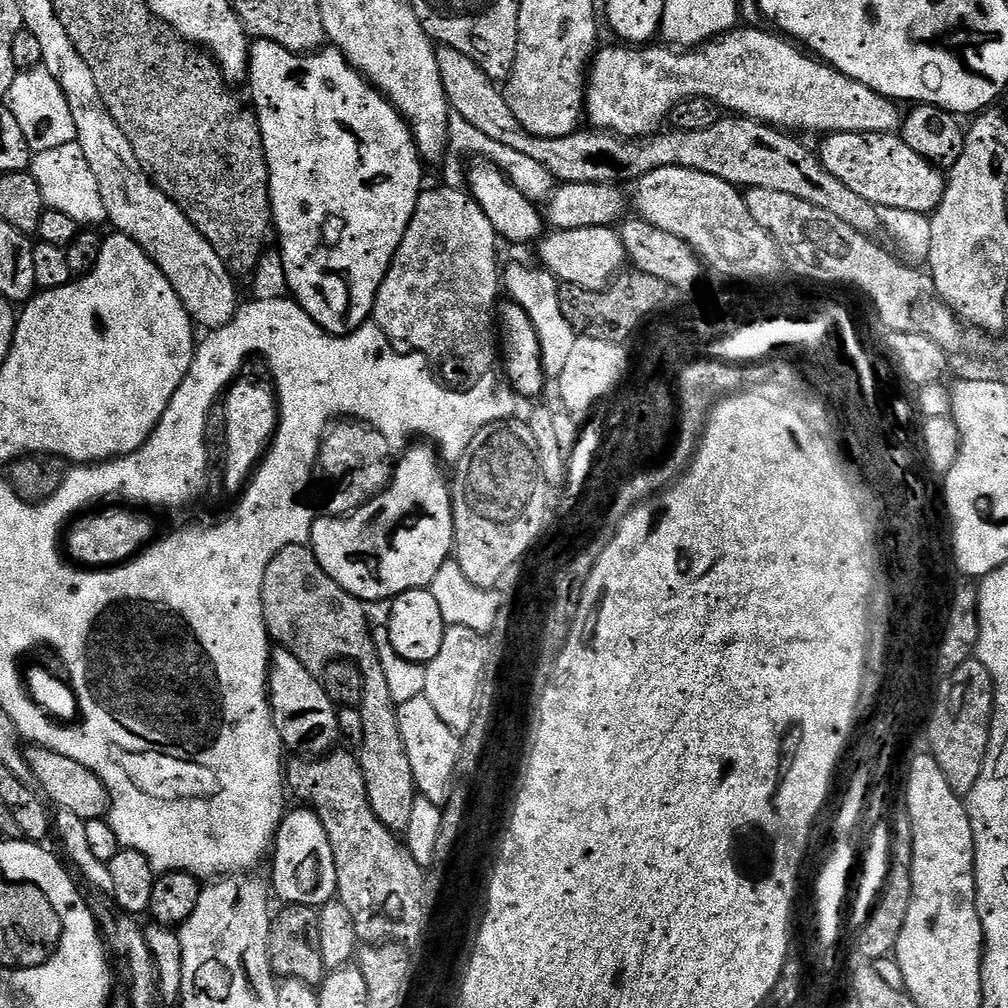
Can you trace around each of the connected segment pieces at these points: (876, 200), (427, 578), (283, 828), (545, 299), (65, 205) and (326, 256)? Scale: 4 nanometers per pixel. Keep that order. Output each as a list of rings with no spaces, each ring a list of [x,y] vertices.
[[[833,132],[825,135],[818,147],[818,159],[822,167],[830,170],[838,182],[842,182],[854,194],[866,198],[866,202],[897,210],[910,210],[925,214],[935,212],[944,197],[946,176],[934,168],[922,154],[914,154],[906,146],[903,135],[883,132]]]
[[[424,442],[409,447],[401,456],[404,457],[395,461],[392,480],[387,488],[379,492],[369,504],[363,504],[356,512],[349,512],[347,516],[324,514],[321,515],[321,520],[319,517],[312,521],[310,547],[318,558],[318,566],[322,566],[322,570],[326,570],[326,574],[330,574],[330,578],[334,578],[338,586],[342,586],[342,590],[365,602],[388,602],[401,596],[406,590],[429,589],[442,564],[454,552],[452,489],[446,472],[444,476],[441,457],[435,447]]]
[[[296,806],[281,820],[271,860],[270,888],[275,895],[277,892],[284,899],[285,905],[305,904],[319,909],[320,905],[337,895],[338,870],[334,870],[334,850],[330,850],[330,838],[326,838],[326,830],[311,808]]]
[[[512,264],[503,269],[502,284],[505,289],[512,291],[511,303],[522,306],[538,334],[540,343],[540,361],[544,367],[545,377],[556,378],[565,369],[570,350],[573,349],[578,333],[572,329],[570,322],[562,315],[562,306],[558,306],[560,284],[551,272],[543,267],[527,268],[524,264]]]
[[[79,144],[35,153],[30,171],[34,182],[38,182],[38,190],[42,190],[47,207],[67,214],[81,226],[100,226],[96,224],[103,225],[107,221],[106,206],[102,206],[102,194],[98,190],[98,178],[94,178],[94,170],[90,170],[90,162],[86,162],[86,154],[82,154]]]
[[[257,39],[248,50],[247,87],[252,87],[251,107],[256,113],[256,121],[260,123],[260,133],[264,143],[264,153],[268,163],[268,189],[272,203],[272,222],[275,235],[280,236],[278,251],[282,266],[285,268],[286,282],[291,299],[322,326],[324,332],[332,336],[349,336],[363,324],[369,323],[372,307],[376,301],[378,290],[390,270],[390,262],[410,226],[410,218],[414,218],[416,203],[424,184],[425,165],[420,158],[420,151],[412,137],[412,132],[399,112],[387,98],[383,96],[360,72],[357,72],[348,59],[339,50],[320,50],[315,54],[297,54],[286,50],[280,44],[269,40]]]

